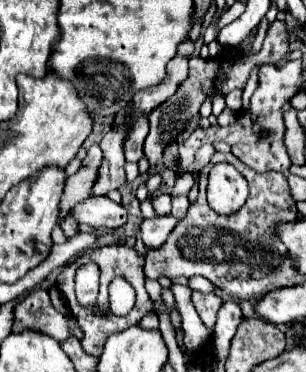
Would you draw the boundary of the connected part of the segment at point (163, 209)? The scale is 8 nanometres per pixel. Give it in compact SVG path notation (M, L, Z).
M161 194L158 197L154 197L152 206L159 215L169 215L171 212L171 195Z

